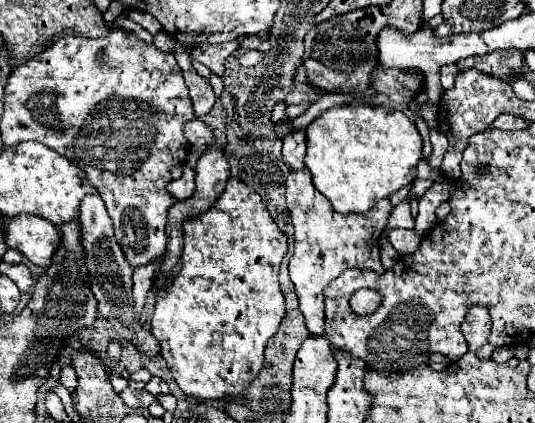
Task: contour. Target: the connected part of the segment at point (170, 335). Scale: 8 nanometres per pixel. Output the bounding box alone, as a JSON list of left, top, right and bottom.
[151,179,287,401]

